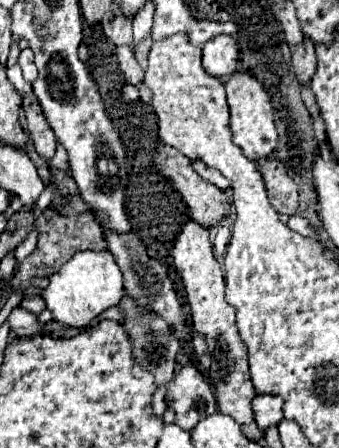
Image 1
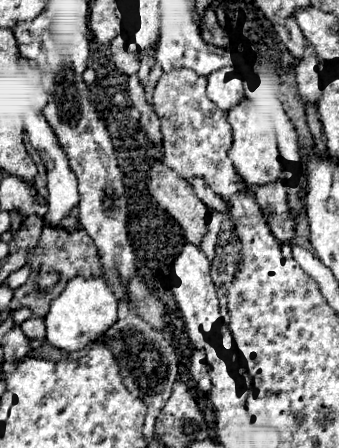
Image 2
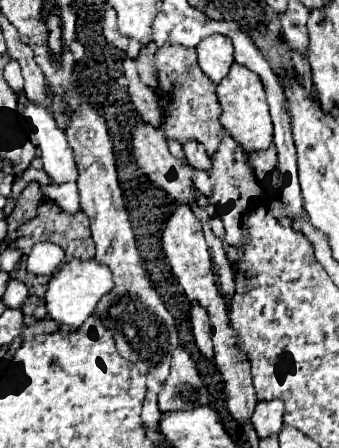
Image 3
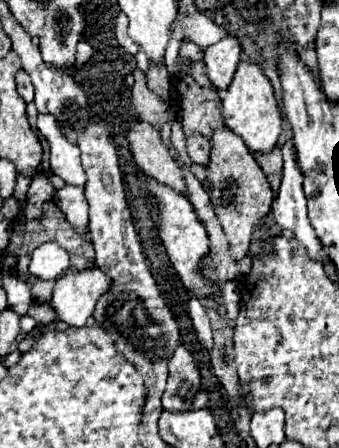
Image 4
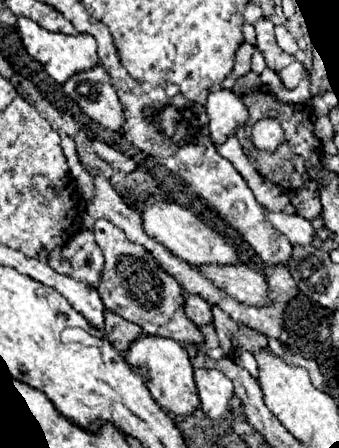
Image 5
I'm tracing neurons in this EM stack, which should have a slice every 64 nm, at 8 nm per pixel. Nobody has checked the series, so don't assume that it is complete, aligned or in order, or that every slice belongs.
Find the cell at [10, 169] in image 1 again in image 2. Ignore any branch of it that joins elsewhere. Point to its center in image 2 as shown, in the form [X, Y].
[16, 195]

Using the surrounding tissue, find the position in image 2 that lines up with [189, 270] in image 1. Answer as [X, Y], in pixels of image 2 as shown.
[189, 299]

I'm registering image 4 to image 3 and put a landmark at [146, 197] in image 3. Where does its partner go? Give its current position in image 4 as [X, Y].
[153, 201]

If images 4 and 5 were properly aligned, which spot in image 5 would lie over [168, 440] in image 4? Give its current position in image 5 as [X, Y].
[76, 35]

